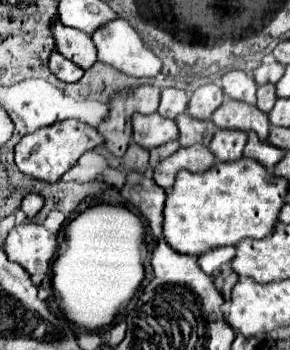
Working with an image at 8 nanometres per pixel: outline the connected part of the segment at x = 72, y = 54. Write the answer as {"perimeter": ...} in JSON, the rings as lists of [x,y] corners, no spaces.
{"perimeter":[[[60,19],[50,21],[50,29],[56,41],[56,49],[82,69],[88,69],[96,61],[96,45],[92,43],[90,35],[84,31],[76,31],[74,27],[64,27]]]}

